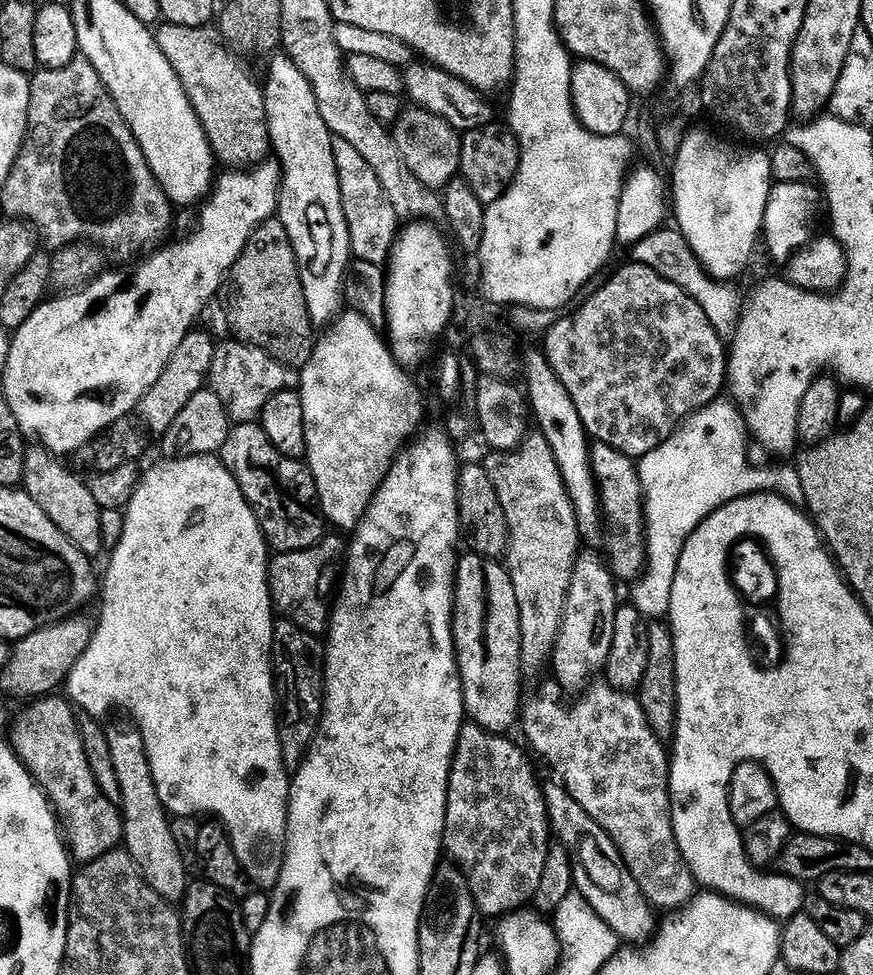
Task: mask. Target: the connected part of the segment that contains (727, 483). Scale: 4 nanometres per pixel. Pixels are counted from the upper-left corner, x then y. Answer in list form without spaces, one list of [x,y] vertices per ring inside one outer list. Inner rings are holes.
[[[717,399],[716,403],[707,404],[701,412],[694,413],[661,448],[654,449],[639,461],[640,491],[644,496],[646,563],[630,600],[645,618],[667,617],[682,550],[692,531],[708,516],[735,500],[760,493],[776,493],[793,505],[804,504],[797,469],[760,469],[748,461],[750,436],[746,431],[745,417],[735,403],[732,405],[724,399]]]

